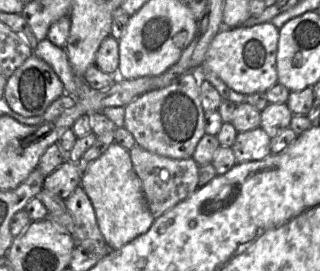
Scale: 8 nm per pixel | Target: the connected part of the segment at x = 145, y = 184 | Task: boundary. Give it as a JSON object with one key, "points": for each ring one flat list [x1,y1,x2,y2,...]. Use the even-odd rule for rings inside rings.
{"points":[[137,144,129,152,133,169,141,183,146,205,155,219,189,197,198,188,199,165,192,157,168,158,151,153]]}

